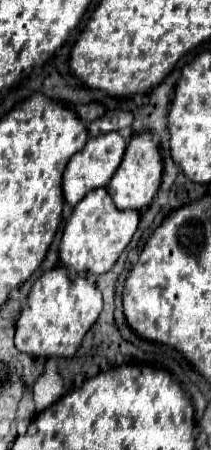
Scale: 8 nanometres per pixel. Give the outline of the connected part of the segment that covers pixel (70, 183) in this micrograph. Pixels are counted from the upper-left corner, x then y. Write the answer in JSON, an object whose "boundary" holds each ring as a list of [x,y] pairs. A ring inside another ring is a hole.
{"boundary":[[[108,132],[102,134],[98,138],[90,138],[84,146],[84,150],[80,150],[66,166],[64,176],[62,176],[62,194],[64,200],[70,206],[76,206],[90,190],[94,188],[102,188],[110,182],[110,178],[114,176],[114,172],[118,170],[122,156],[124,156],[124,148],[126,148],[126,140],[122,138],[120,132]]]}

